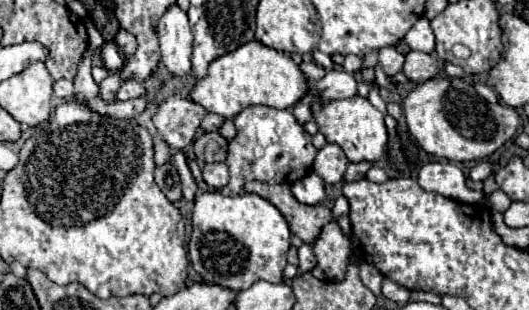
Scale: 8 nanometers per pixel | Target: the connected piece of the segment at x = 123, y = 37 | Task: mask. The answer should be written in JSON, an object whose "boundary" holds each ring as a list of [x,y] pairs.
{"boundary":[[[124,29],[118,31],[114,43],[118,45],[118,49],[120,49],[120,53],[122,53],[124,57],[130,57],[130,55],[136,51],[136,37],[134,37],[132,33],[124,31]]]}

